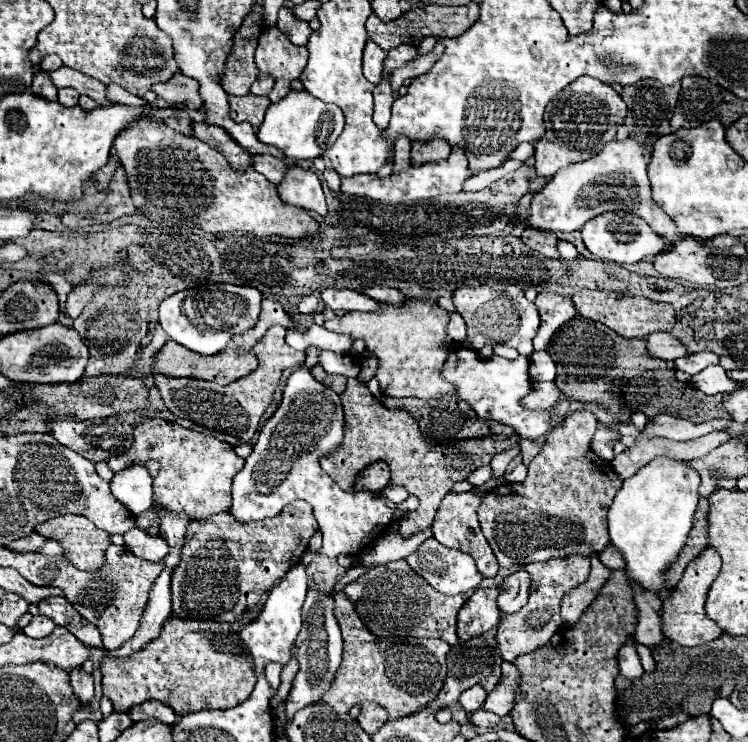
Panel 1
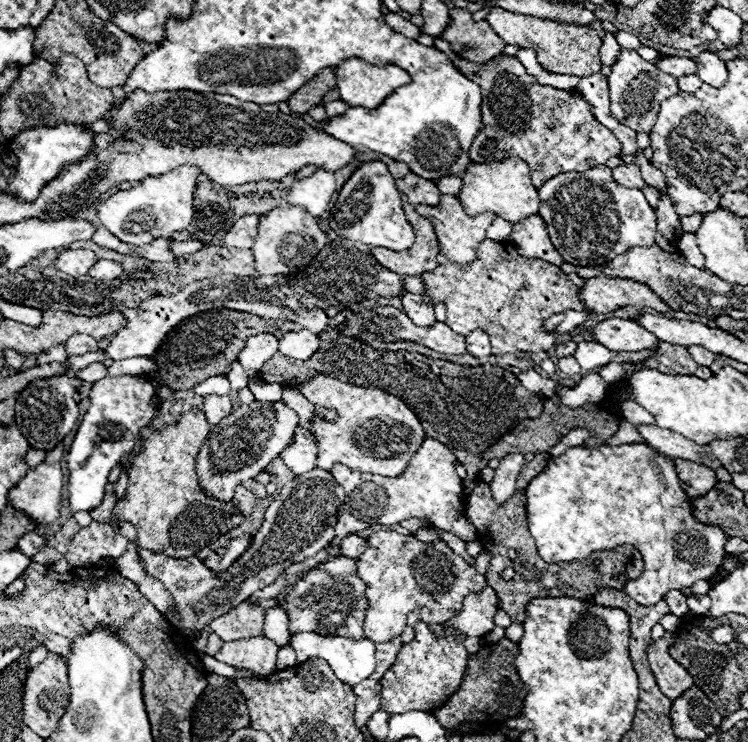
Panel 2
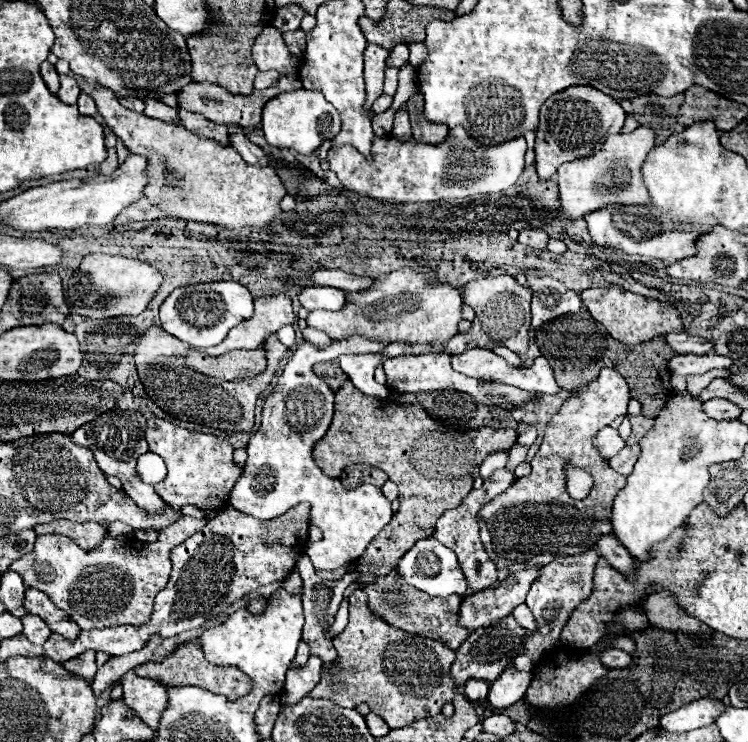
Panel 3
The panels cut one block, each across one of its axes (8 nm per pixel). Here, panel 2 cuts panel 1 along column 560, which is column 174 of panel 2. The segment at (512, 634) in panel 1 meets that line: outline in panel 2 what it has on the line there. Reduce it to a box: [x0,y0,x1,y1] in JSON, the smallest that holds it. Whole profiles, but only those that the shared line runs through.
[138,468,344,630]

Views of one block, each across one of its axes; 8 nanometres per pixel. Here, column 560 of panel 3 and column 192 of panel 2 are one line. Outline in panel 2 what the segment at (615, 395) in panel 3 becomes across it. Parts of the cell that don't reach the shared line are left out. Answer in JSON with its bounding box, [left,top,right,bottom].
[114,408,242,558]

